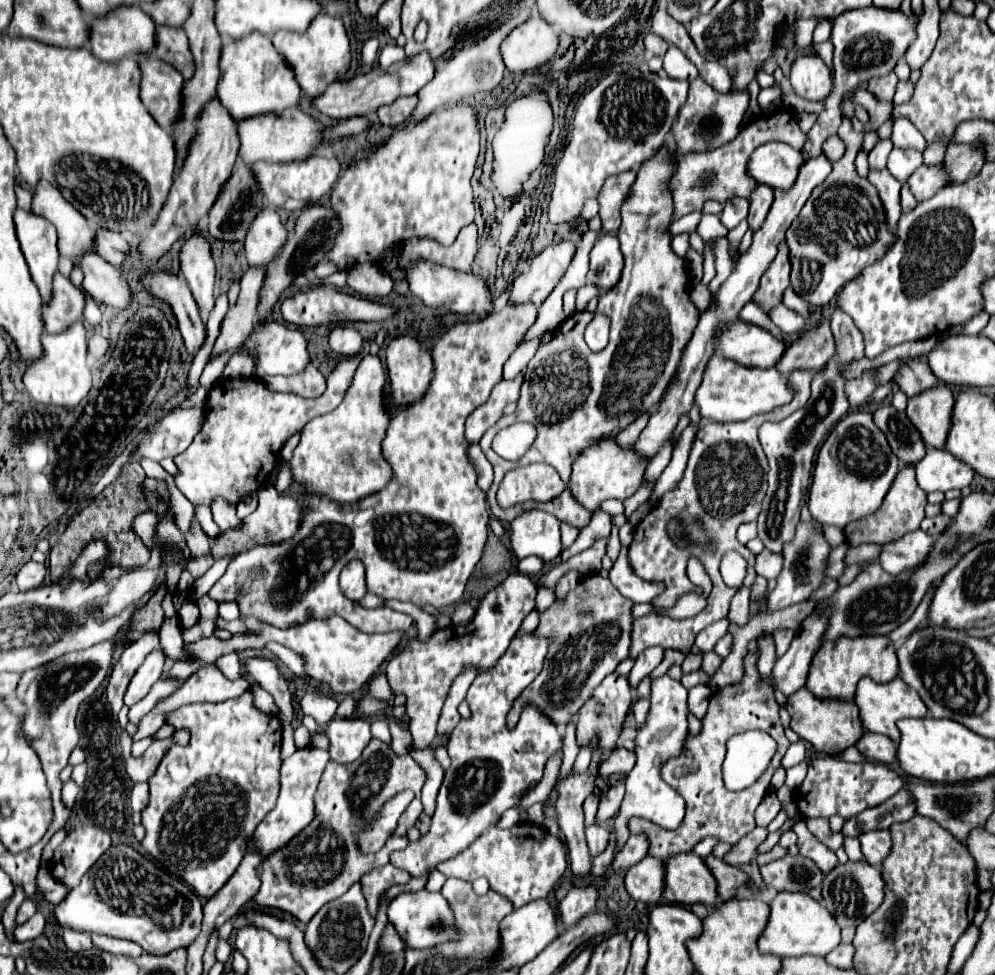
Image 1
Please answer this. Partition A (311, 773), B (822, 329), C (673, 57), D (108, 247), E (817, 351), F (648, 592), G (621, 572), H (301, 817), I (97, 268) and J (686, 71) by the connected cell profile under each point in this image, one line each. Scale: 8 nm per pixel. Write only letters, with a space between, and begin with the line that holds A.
A H
B E
C J
D
F G
I

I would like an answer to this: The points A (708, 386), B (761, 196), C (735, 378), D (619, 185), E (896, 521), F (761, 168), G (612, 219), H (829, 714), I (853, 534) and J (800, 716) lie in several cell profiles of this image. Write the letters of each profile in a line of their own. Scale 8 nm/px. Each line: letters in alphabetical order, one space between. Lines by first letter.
A C
B
D G
E I
F
H J

